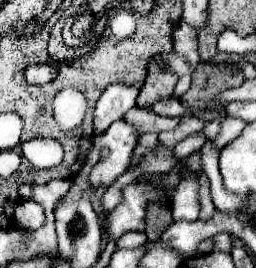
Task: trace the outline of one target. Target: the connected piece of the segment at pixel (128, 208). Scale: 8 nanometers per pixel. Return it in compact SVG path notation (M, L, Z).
M145 183L127 185L121 193L121 203L109 217L109 235L113 239L119 239L127 231L145 231L145 209L149 203L167 205L165 193Z

